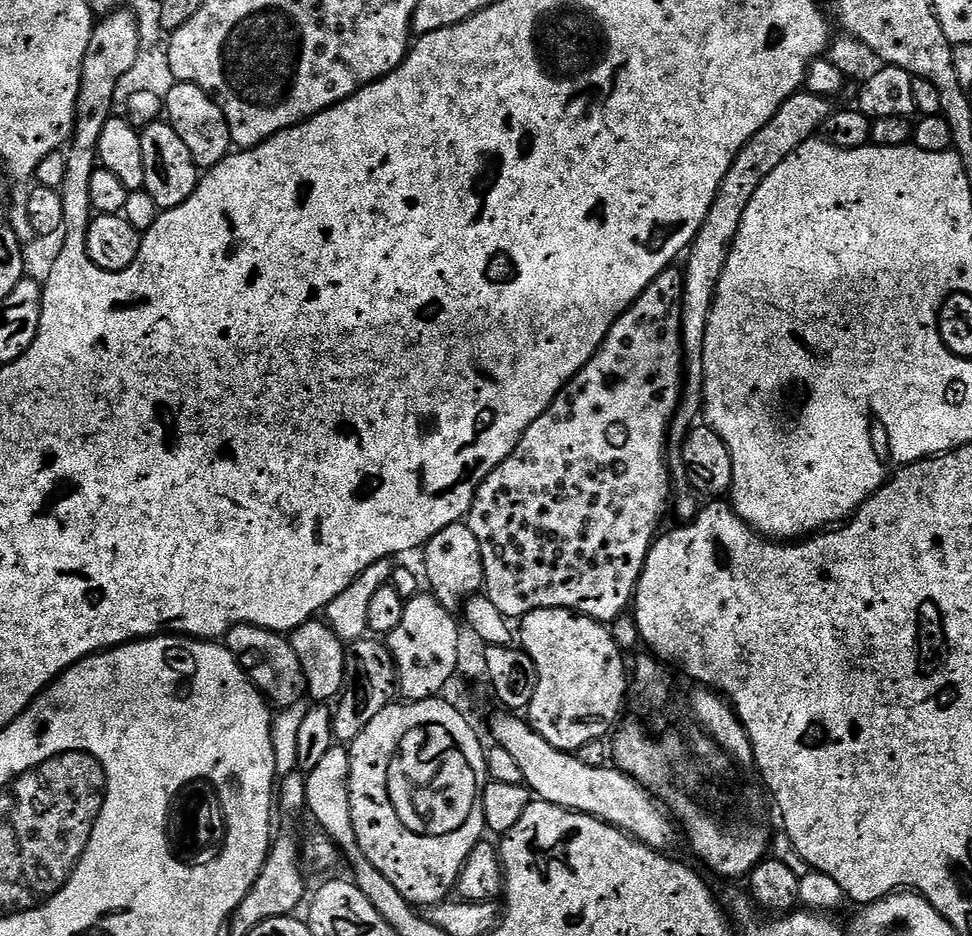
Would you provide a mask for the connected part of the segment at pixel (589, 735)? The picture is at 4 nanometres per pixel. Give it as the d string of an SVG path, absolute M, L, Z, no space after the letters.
M569 608L534 610L523 616L518 627L519 647L530 654L538 674L534 698L526 709L526 719L533 730L542 734L550 746L573 754L579 753L579 748L602 739L608 731L611 733L617 727L616 719L624 708L624 695L630 692L630 672L627 667L624 669L625 653L614 642L611 631L600 621L581 616Z

